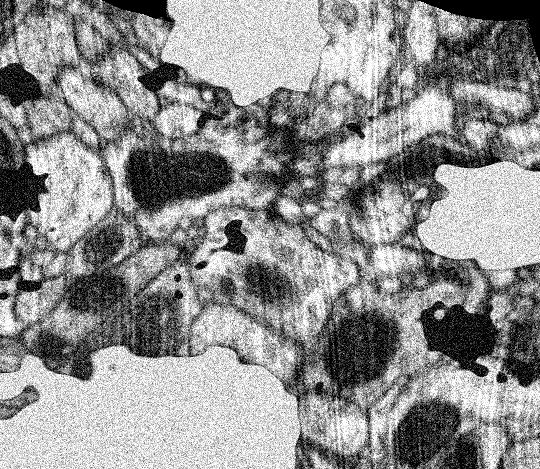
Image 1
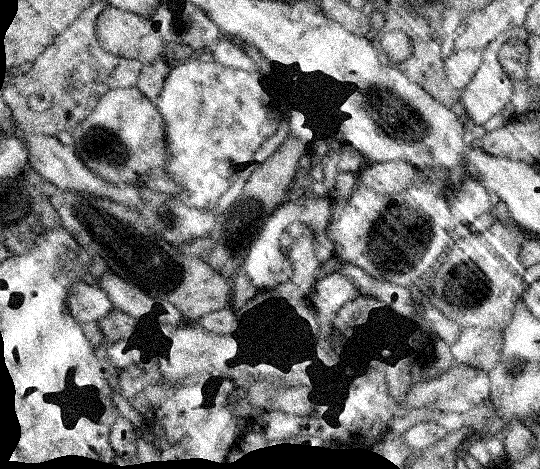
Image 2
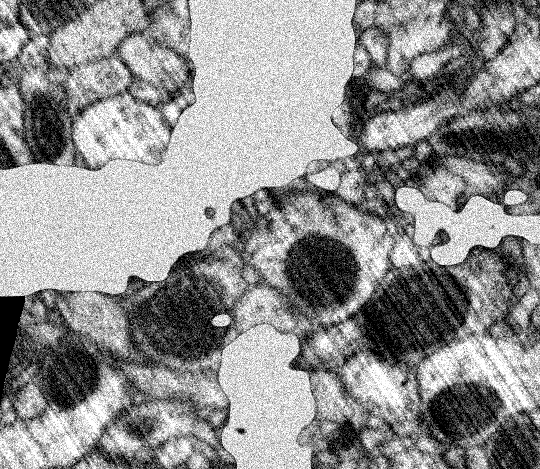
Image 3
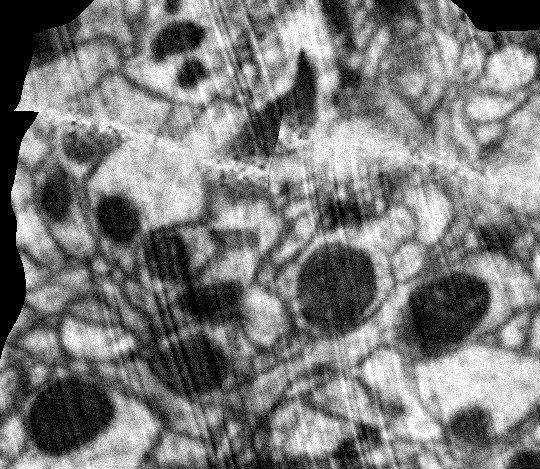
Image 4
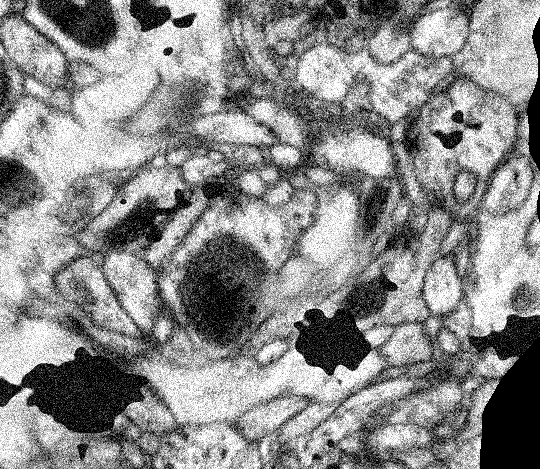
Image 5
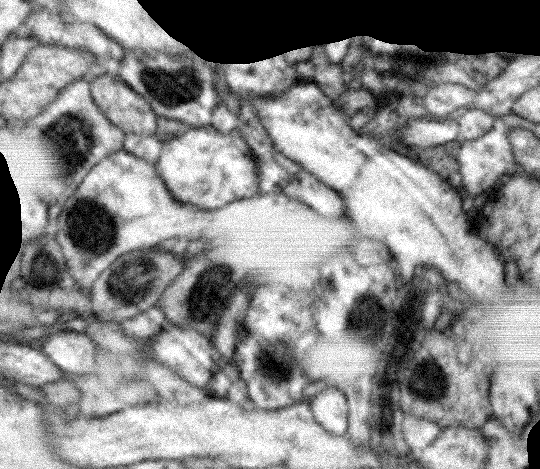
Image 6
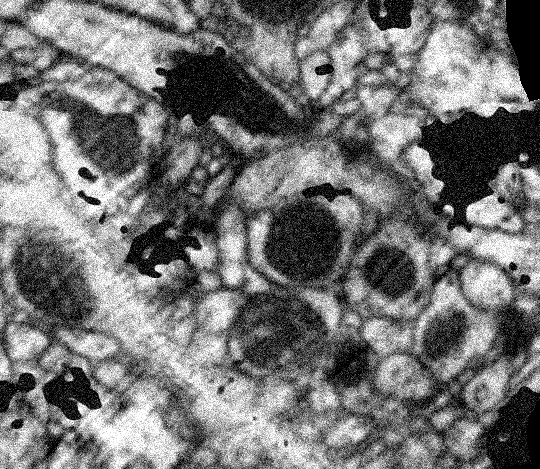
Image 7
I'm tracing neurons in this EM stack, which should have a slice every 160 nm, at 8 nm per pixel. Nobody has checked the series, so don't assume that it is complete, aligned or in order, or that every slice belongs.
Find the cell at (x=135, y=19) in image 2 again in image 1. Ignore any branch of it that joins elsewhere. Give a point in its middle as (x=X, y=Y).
(x=107, y=113)

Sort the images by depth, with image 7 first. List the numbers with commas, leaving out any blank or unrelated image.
7, 2, 6, 5, 4, 3, 1

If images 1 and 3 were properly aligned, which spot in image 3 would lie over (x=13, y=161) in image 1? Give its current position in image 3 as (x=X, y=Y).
(x=61, y=108)

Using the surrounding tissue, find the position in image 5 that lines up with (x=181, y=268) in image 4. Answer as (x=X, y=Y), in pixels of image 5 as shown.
(x=76, y=208)

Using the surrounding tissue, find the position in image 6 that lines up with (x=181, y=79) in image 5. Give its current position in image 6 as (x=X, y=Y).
(x=263, y=154)

